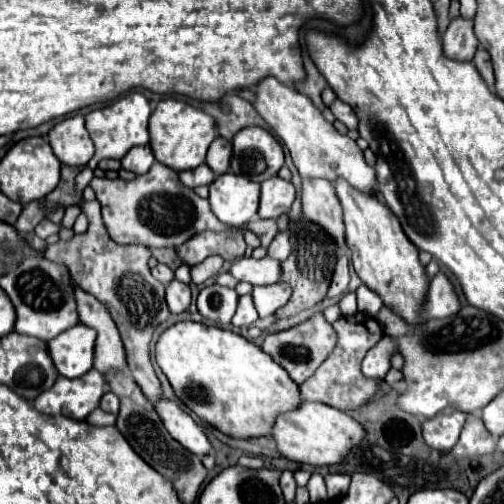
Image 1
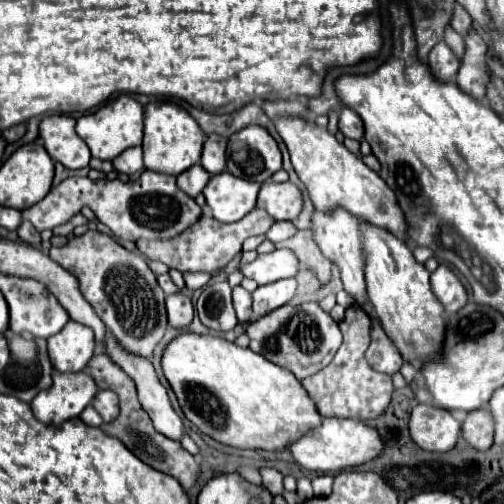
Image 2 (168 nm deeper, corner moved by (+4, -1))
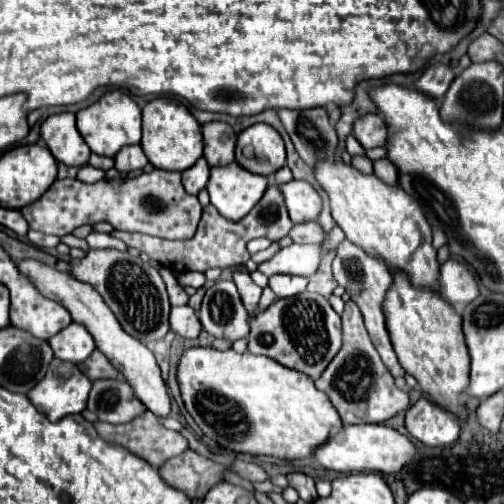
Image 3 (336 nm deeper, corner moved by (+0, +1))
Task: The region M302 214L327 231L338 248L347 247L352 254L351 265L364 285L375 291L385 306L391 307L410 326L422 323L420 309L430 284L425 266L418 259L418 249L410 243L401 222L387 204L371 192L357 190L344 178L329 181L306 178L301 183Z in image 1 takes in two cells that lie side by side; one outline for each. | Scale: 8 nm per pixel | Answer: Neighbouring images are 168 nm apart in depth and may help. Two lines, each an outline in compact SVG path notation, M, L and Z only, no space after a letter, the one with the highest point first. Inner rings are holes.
M306 178L301 183L302 214L327 231L338 248L346 246L342 207L332 181L323 178Z
M344 178L332 182L342 207L345 242L352 254L351 265L364 285L375 291L385 306L391 307L410 326L422 323L420 309L430 284L425 266L418 259L418 249L410 243L401 222L387 204L371 192L357 190Z

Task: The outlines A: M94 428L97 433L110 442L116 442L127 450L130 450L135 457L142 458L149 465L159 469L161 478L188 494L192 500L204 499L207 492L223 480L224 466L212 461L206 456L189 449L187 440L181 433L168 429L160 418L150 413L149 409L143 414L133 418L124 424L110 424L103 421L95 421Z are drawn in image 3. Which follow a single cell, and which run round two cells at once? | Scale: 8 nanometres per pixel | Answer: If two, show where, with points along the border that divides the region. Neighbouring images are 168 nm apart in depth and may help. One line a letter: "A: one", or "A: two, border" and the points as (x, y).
A: two, border (188, 449), (171, 457), (160, 469)

